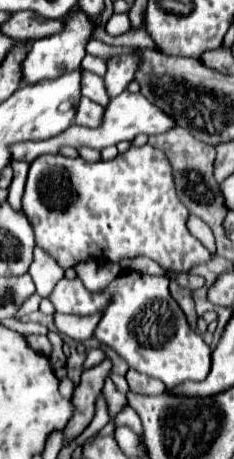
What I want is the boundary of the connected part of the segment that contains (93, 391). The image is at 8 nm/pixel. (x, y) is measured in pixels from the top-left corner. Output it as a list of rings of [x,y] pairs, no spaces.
[[[105,359],[97,367],[83,371],[81,381],[75,387],[73,397],[71,397],[71,405],[73,405],[75,413],[73,413],[71,421],[67,423],[67,429],[63,429],[65,443],[71,443],[91,423],[93,413],[95,413],[95,409],[93,409],[95,397],[99,395],[99,391],[103,387],[103,379],[109,375],[109,369],[111,369],[111,361]]]

